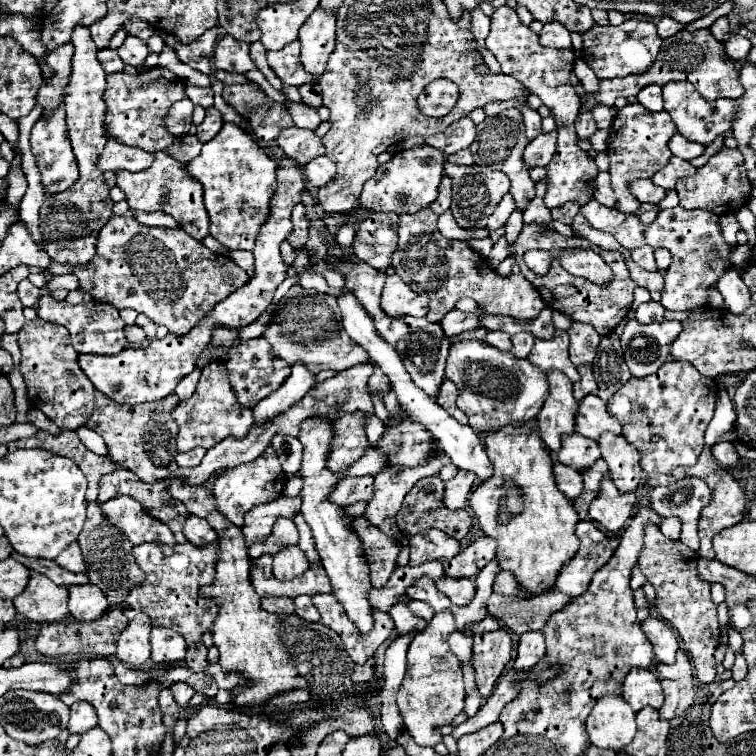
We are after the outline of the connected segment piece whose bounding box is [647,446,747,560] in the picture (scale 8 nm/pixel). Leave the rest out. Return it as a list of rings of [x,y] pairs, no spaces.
[[[709,446],[703,448],[703,452],[701,452],[701,456],[699,456],[699,460],[697,460],[695,466],[691,466],[691,468],[677,468],[675,472],[671,472],[671,474],[667,474],[667,476],[649,476],[649,478],[647,478],[647,484],[649,484],[649,486],[661,486],[661,482],[671,484],[673,480],[681,480],[681,478],[685,478],[685,476],[703,478],[703,480],[709,484],[709,488],[713,490],[713,500],[711,500],[709,506],[703,508],[703,514],[701,514],[701,520],[699,520],[701,546],[699,546],[699,552],[697,552],[701,558],[713,560],[713,558],[715,558],[715,552],[713,552],[713,548],[711,548],[711,538],[713,538],[717,532],[721,532],[723,528],[733,526],[733,524],[737,524],[737,522],[743,520],[747,496],[745,496],[745,492],[741,490],[739,482],[731,476],[731,472],[729,472],[727,468],[723,468],[723,466],[717,464],[717,460],[711,456],[711,448],[709,448]]]

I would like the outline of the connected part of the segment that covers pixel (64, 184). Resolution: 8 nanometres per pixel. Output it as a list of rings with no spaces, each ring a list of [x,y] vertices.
[[[63,104],[51,114],[51,118],[41,116],[37,120],[37,124],[31,130],[31,150],[37,158],[37,166],[41,170],[41,184],[47,194],[63,192],[63,190],[71,188],[71,184],[75,184],[75,180],[79,178],[79,168],[77,168],[77,160],[75,160],[75,154],[71,150],[71,142],[67,136]]]

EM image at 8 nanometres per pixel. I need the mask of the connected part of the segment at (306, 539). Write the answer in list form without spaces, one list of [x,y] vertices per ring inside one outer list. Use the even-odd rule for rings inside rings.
[[[297,512],[297,514],[293,516],[293,522],[295,522],[297,530],[299,530],[299,544],[297,544],[297,546],[305,552],[305,556],[309,558],[309,564],[321,564],[319,554],[317,554],[317,550],[315,550],[315,542],[313,542],[311,530],[307,528],[307,522],[303,520],[301,512]]]

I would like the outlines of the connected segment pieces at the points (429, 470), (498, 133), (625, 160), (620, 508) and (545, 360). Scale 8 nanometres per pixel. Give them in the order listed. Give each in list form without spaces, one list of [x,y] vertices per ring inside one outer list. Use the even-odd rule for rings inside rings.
[[[433,440],[433,446],[435,446],[435,456],[431,456],[431,460],[427,460],[427,464],[421,464],[417,468],[399,468],[399,466],[385,466],[377,476],[375,476],[375,496],[369,500],[369,506],[367,506],[367,520],[377,526],[379,530],[383,530],[385,534],[393,536],[395,534],[395,514],[399,512],[401,508],[401,502],[405,498],[405,494],[413,488],[413,484],[421,478],[427,478],[427,476],[433,476],[441,470],[441,466],[449,464],[451,460],[447,460],[443,448],[439,448],[439,440]]]
[[[507,110],[505,114],[497,116],[497,118],[485,118],[481,124],[477,124],[477,138],[473,140],[473,144],[469,146],[475,164],[479,166],[489,166],[495,170],[501,170],[509,176],[511,180],[511,196],[515,198],[515,206],[519,210],[525,210],[527,204],[535,198],[536,185],[533,184],[531,176],[529,176],[529,168],[523,168],[523,150],[529,144],[525,132],[523,132],[523,124],[521,124],[521,114],[519,110]]]
[[[635,102],[635,104],[627,104],[617,112],[611,126],[611,144],[607,148],[607,154],[611,158],[611,168],[609,168],[611,188],[617,196],[615,208],[619,212],[637,214],[637,210],[641,208],[641,202],[635,200],[635,196],[631,196],[629,184],[635,178],[651,178],[655,172],[667,166],[667,160],[671,160],[673,156],[669,150],[669,140],[675,132],[677,132],[675,122],[665,110],[655,114],[643,108],[639,102]]]
[[[611,478],[601,484],[601,494],[589,506],[589,518],[595,520],[605,532],[619,534],[631,518],[635,494],[621,494]]]
[[[557,332],[553,340],[535,340],[535,346],[529,352],[527,360],[537,368],[541,368],[545,374],[551,370],[563,372],[575,384],[579,380],[579,372],[571,364],[567,348],[569,348],[567,332]]]

